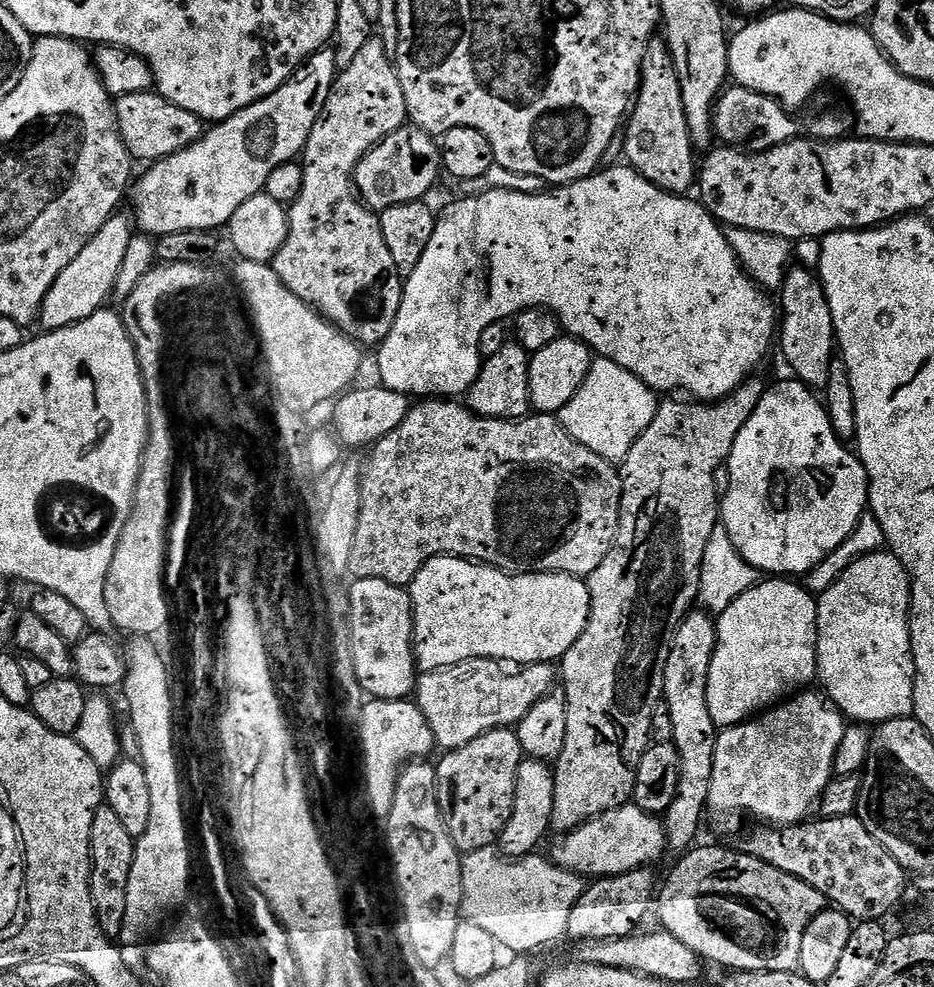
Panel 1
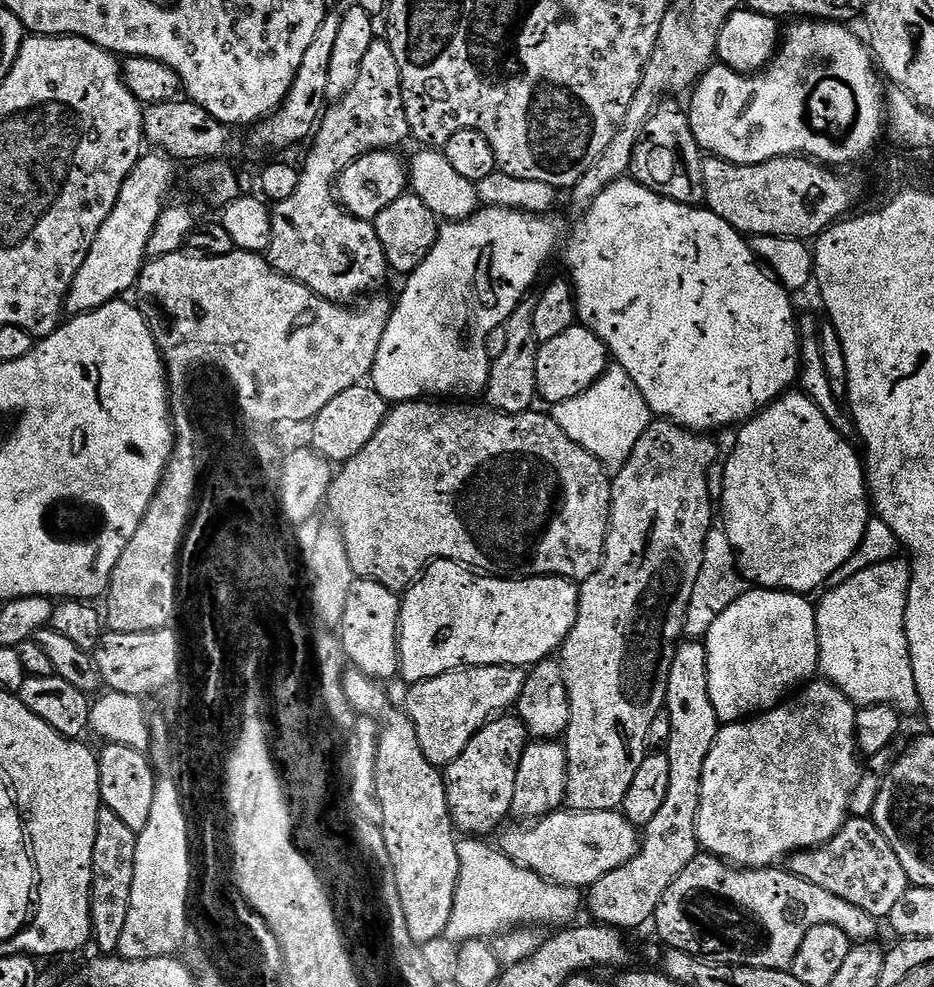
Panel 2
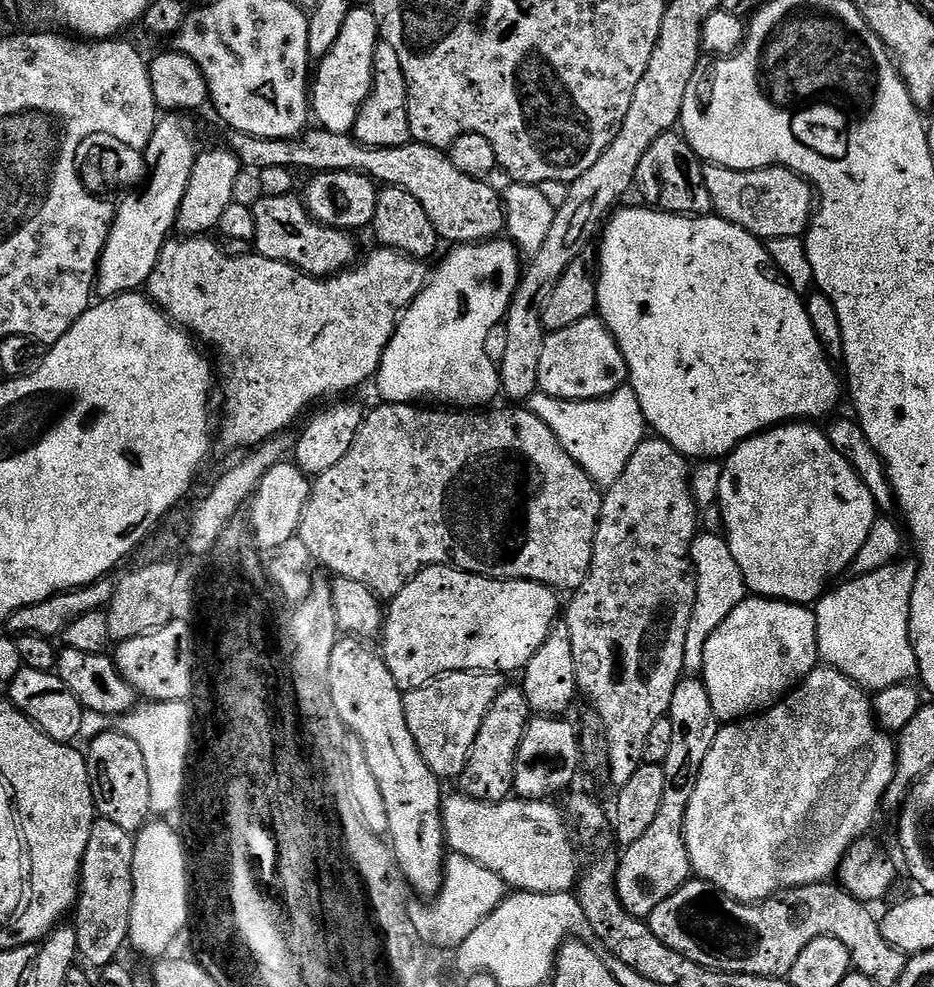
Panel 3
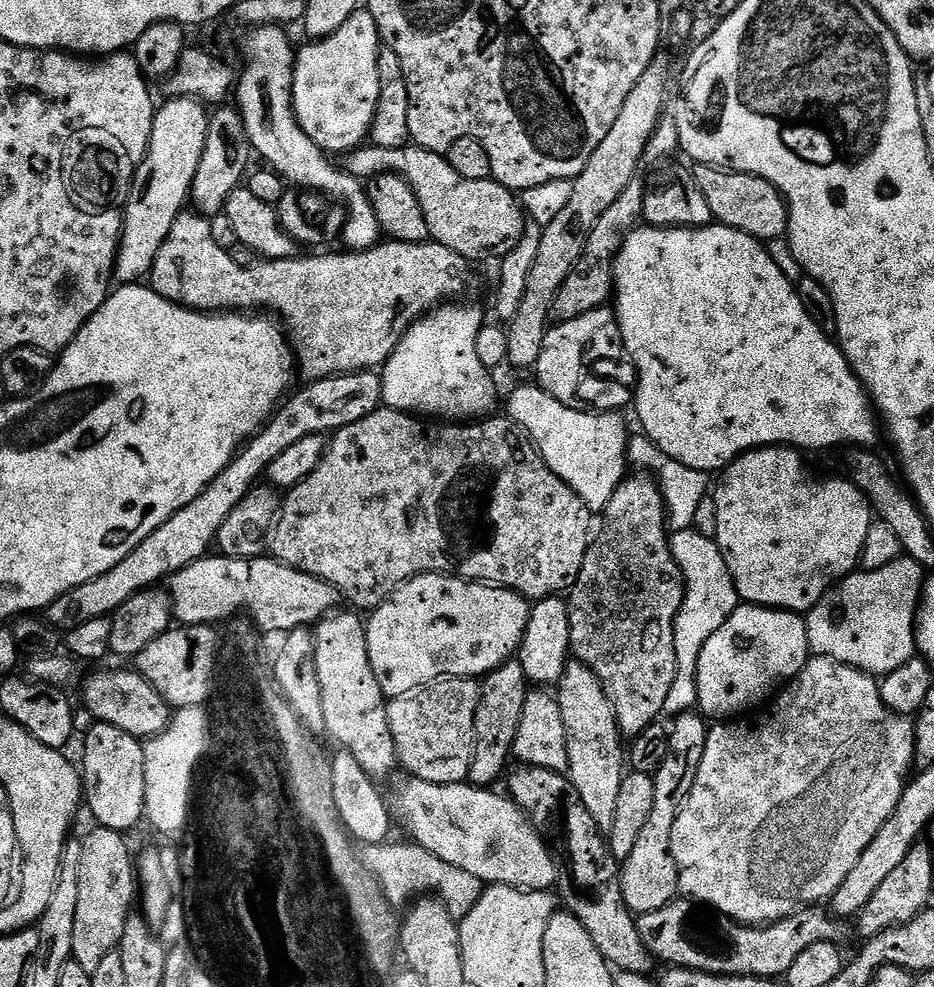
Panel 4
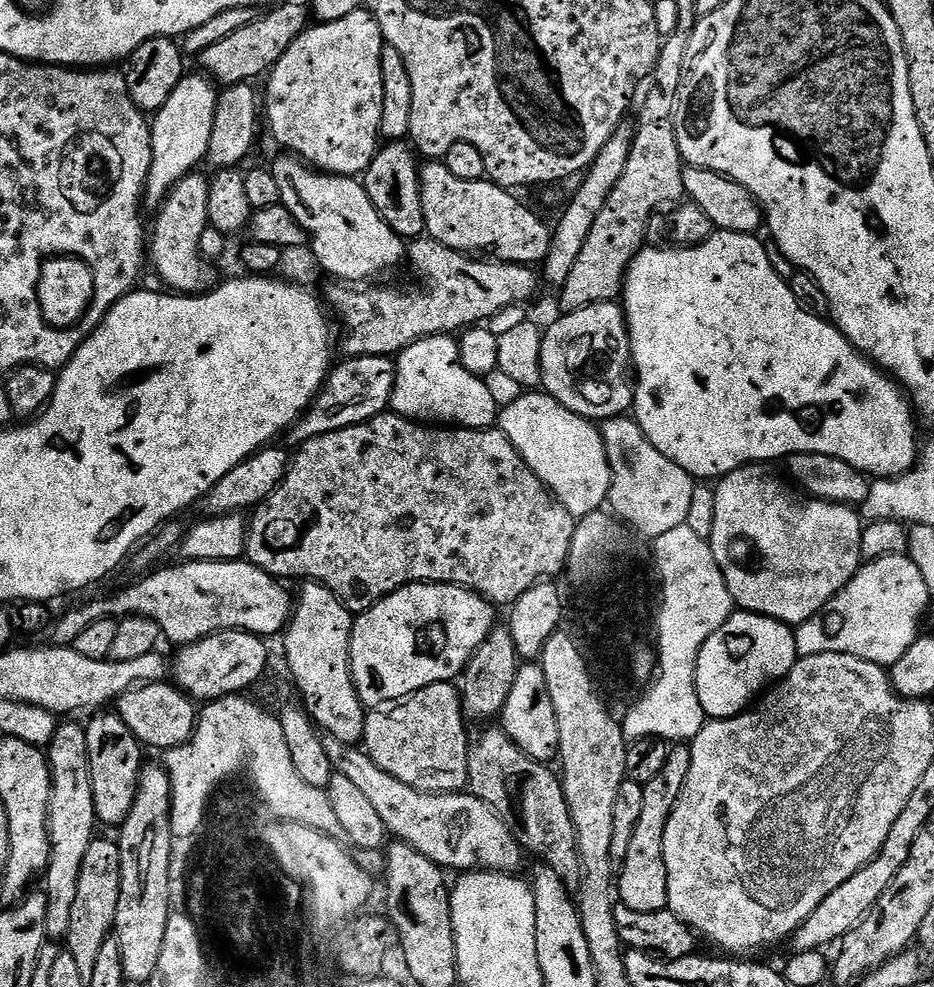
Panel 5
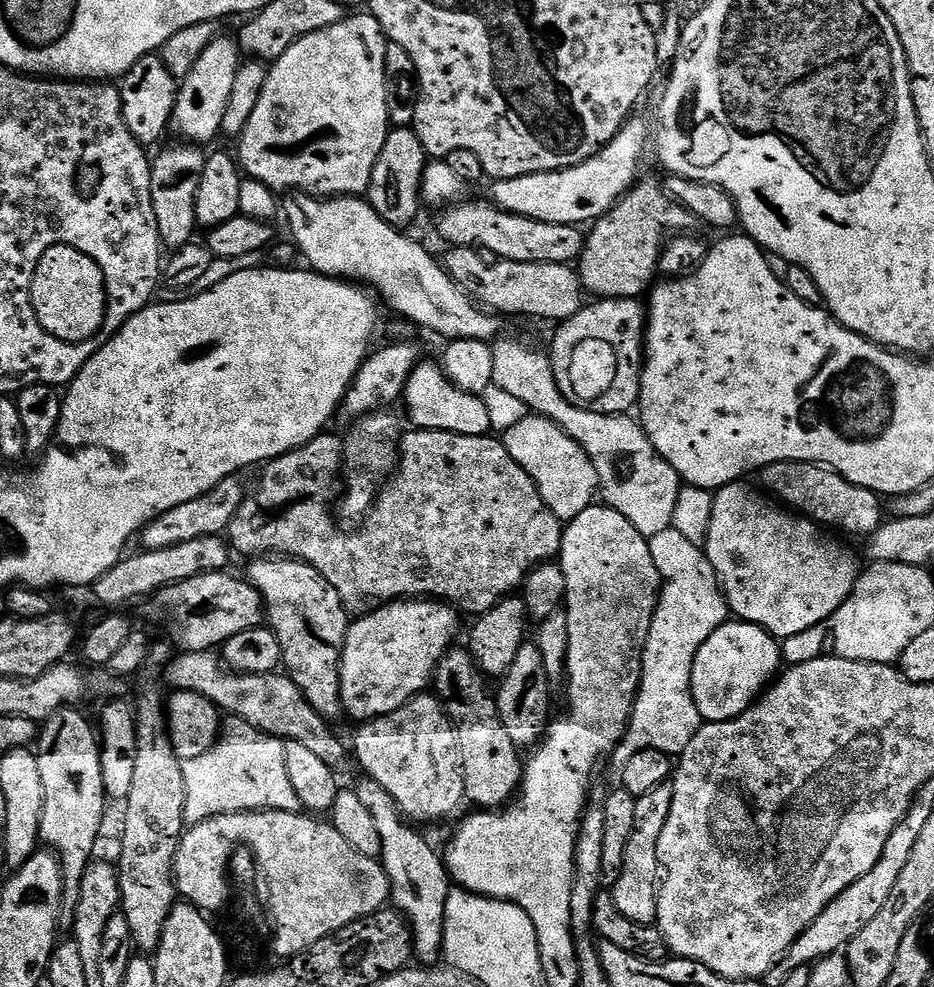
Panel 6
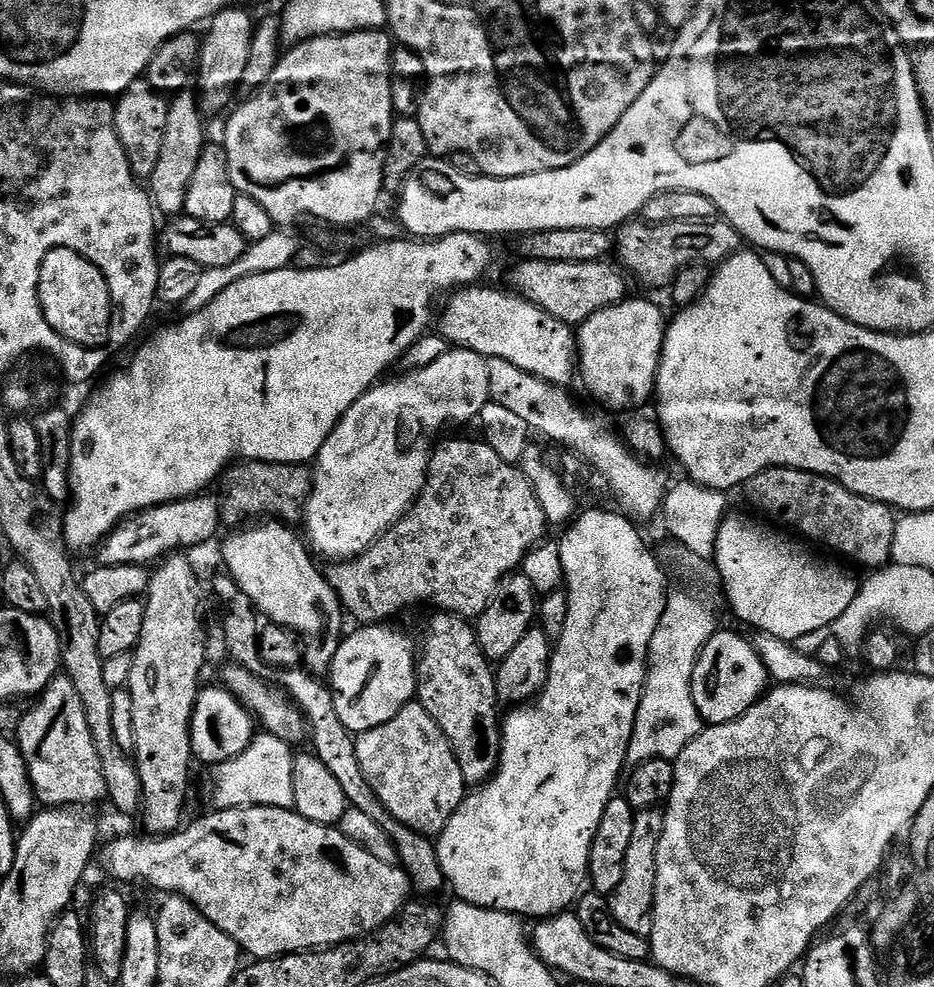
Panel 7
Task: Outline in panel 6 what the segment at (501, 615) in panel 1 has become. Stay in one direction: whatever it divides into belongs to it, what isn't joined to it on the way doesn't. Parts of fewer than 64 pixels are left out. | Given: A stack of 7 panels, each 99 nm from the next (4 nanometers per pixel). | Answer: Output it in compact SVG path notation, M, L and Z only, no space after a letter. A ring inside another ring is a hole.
M405 598L375 608L373 612L353 619L344 639L344 653L340 659L340 702L356 722L376 720L397 712L413 696L419 696L429 687L440 659L453 647L456 636L456 616L453 605L435 598Z

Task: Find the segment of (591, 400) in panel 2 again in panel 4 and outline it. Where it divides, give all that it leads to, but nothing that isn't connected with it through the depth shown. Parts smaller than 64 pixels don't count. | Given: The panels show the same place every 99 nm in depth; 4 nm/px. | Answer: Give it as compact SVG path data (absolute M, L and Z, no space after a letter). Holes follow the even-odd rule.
M535 383L524 384L508 396L506 415L540 452L544 465L571 486L593 514L603 513L614 490L626 478L630 431L620 412L579 412Z

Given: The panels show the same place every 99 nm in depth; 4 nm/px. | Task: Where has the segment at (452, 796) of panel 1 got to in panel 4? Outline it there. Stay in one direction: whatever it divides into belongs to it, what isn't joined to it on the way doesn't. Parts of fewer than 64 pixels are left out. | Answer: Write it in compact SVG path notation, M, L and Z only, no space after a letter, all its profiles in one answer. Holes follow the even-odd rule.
M516 658L483 677L476 711L476 749L472 755L472 765L468 775L471 783L477 786L492 786L500 775L500 779L505 775L509 767L508 760L510 761L512 756L512 743L518 734L518 726L522 718L522 706L526 704L529 691L528 679L519 659Z

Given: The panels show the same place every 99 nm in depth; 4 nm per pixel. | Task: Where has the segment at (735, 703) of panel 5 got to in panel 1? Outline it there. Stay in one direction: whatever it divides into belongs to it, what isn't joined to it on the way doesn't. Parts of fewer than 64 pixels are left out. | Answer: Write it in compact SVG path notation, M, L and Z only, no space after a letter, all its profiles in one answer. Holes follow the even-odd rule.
M768 578L765 582L757 582L750 590L746 590L735 600L726 611L719 613L716 620L716 649L714 658L710 662L710 674L708 675L708 689L706 690L706 706L710 706L710 718L714 718L717 729L733 728L736 724L743 724L751 720L757 714L781 703L785 698L807 689L811 680L817 679L816 670L816 601L817 597L809 592L807 587L798 585L788 578Z

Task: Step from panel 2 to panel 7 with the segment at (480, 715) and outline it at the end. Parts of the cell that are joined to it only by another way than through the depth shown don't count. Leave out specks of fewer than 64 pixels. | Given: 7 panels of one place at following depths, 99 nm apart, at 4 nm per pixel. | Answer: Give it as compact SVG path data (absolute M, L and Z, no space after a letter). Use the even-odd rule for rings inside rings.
M413 702L402 706L390 722L382 726L374 726L374 730L366 730L355 737L356 757L358 766L362 768L362 774L366 782L372 787L382 806L395 820L405 824L407 828L413 828L416 832L425 834L438 834L446 826L448 819L458 810L458 806L464 801L466 785L462 778L462 770L458 766L458 758L454 758L454 750L442 734L438 722L426 714L426 710L419 702Z

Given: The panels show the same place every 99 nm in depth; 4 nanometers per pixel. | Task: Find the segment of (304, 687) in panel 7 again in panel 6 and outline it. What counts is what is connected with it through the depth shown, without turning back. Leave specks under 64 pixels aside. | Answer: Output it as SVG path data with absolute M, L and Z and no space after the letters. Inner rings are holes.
M360 778L354 784L358 798L370 810L378 835L382 837L380 856L384 872L388 875L390 904L397 912L401 912L412 927L412 946L414 956L421 965L432 966L441 959L444 947L444 919L446 918L446 898L450 891L450 877L446 860L432 849L432 844L420 832L415 832L400 807L386 794L378 782Z

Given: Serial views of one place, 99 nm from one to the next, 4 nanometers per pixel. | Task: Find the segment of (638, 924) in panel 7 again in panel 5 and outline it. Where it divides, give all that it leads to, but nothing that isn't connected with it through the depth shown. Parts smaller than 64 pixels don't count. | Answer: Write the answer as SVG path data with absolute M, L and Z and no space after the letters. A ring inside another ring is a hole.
M680 742L669 747L666 764L662 772L653 781L644 785L642 798L642 818L638 818L638 827L634 829L634 838L630 838L630 850L626 850L626 862L618 868L618 900L623 907L643 912L662 912L668 906L668 875L666 874L666 858L664 857L664 835L666 822L676 809L678 798L682 794L682 786L686 786L686 774L690 774L690 758L692 749L687 743Z

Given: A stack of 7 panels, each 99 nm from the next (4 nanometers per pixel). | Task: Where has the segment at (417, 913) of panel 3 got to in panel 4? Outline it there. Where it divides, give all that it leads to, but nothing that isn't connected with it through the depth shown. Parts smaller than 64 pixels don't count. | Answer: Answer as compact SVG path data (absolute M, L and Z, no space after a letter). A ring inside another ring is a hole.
M392 843L361 845L358 850L360 861L379 882L383 896L389 905L397 910L404 910L420 895L437 892L438 898L449 910L451 916L457 920L463 919L473 909L484 889L482 880L475 878L474 874L467 873L466 870L459 869L458 866L443 862L437 855L427 852L420 844Z

